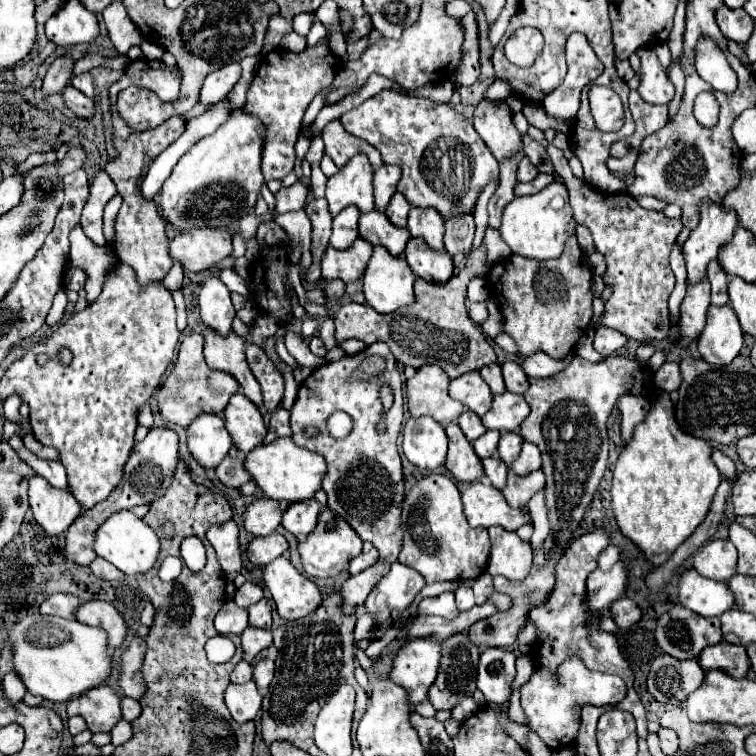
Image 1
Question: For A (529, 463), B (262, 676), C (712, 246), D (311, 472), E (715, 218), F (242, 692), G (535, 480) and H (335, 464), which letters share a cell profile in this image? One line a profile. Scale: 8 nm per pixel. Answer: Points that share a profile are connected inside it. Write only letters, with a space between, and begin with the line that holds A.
A
B
C E
D
F
G
H

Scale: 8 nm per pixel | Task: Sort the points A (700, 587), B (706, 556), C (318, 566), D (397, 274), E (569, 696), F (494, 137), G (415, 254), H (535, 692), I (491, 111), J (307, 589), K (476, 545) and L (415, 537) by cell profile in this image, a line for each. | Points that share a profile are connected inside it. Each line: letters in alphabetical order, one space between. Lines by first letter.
A
B
C
D
E H
F I
G
J
K L

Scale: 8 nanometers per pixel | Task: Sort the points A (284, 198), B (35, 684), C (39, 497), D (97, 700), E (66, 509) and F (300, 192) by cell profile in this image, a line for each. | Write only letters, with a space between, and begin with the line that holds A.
A F
B
C E
D

